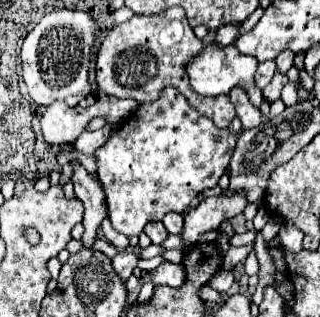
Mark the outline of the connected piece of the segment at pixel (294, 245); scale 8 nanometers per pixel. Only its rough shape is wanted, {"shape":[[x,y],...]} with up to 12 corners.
{"shape":[[290,223],[280,227],[280,241],[286,249],[303,249],[304,234]]}

